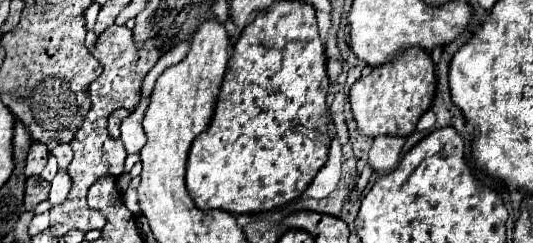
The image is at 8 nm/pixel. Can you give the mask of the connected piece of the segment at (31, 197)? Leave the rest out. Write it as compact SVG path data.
M40 176L28 178L28 180L26 180L24 208L26 208L26 210L34 210L36 204L40 204L42 200L48 200L48 192L50 192L50 182L42 180Z

